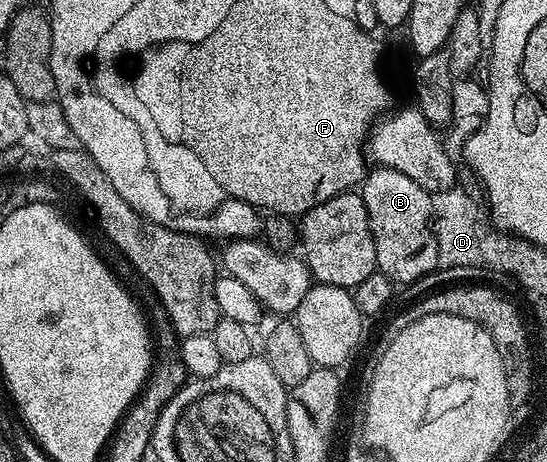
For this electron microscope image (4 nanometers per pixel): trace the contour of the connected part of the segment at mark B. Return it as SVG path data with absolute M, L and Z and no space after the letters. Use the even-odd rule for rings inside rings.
M388 166L372 169L361 183L365 212L369 216L369 228L375 241L378 273L390 278L392 283L408 284L425 277L438 267L437 240L432 234L432 195L417 180L409 180L405 172L397 172Z

